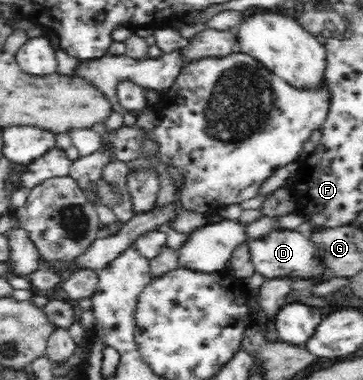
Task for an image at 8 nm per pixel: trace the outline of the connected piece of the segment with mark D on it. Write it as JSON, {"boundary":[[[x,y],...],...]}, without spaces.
{"boundary":[[[275,230],[262,239],[249,239],[246,243],[255,271],[266,278],[291,276],[297,279],[309,279],[321,273],[320,264],[316,257],[316,248],[311,243],[310,236],[289,230]]]}

